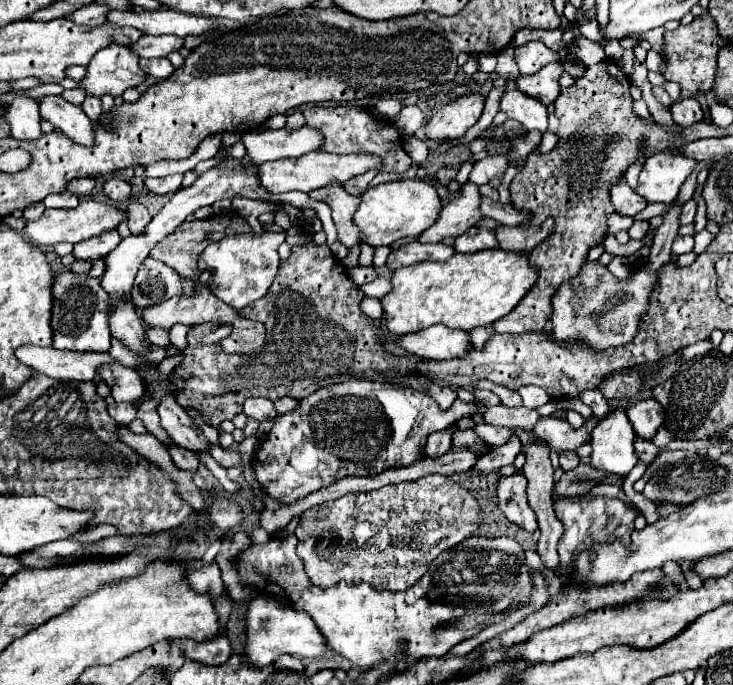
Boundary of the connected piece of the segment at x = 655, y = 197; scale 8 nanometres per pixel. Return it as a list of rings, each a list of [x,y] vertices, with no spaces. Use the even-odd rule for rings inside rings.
[[[656,153],[646,159],[634,191],[648,203],[668,205],[676,199],[682,183],[694,171],[694,167],[694,159],[688,159],[684,155]]]

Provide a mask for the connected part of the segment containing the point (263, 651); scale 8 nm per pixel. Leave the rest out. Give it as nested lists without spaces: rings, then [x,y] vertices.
[[[258,597],[250,603],[248,613],[250,615],[246,619],[246,637],[248,637],[246,655],[250,657],[250,661],[258,665],[270,665],[280,655],[314,659],[328,651],[326,639],[322,637],[322,633],[318,633],[318,627],[314,625],[312,617],[304,611],[292,609],[288,601],[282,601],[276,597]]]

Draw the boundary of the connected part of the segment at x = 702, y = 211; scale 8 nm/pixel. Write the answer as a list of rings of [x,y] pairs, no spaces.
[[[698,185],[698,187],[696,187],[696,193],[694,193],[694,199],[698,201],[698,213],[696,213],[696,219],[694,219],[696,231],[702,231],[704,225],[706,225],[706,203],[704,203],[704,199],[700,197],[700,191],[702,191],[702,185]]]

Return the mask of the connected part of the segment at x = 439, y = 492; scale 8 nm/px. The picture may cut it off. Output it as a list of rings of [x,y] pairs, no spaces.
[[[428,475],[368,493],[350,493],[342,499],[308,509],[300,515],[296,527],[298,557],[304,561],[306,573],[314,585],[332,587],[338,581],[346,581],[354,585],[368,583],[378,591],[404,591],[428,571],[430,563],[442,551],[458,545],[466,537],[464,533],[474,533],[480,521],[480,511],[450,511],[450,477]]]

